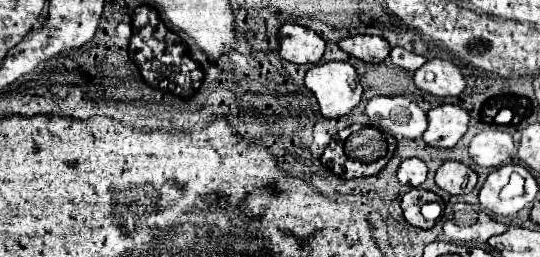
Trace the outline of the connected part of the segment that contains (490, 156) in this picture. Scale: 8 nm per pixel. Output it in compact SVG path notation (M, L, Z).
M506 130L480 132L470 142L470 158L484 168L496 168L512 158L514 140Z

